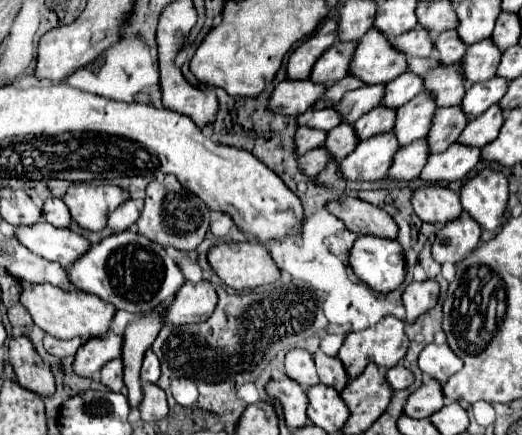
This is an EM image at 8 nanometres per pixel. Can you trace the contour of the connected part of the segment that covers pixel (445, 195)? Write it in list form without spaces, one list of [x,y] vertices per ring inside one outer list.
[[[422,185],[412,191],[414,213],[426,223],[446,223],[456,219],[462,213],[460,197],[452,189],[442,185]]]

